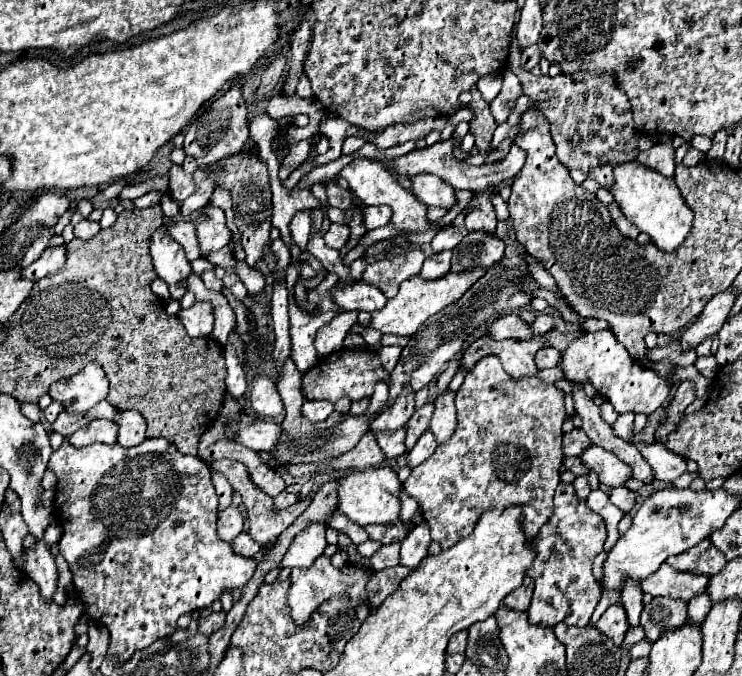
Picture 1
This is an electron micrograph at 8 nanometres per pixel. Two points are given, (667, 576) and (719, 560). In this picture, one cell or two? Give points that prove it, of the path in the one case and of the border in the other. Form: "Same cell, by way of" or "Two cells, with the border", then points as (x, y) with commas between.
Two cells, with the border (666, 562), (671, 567), (674, 567), (679, 571), (686, 571), (690, 574), (697, 575), (708, 575), (710, 578)

